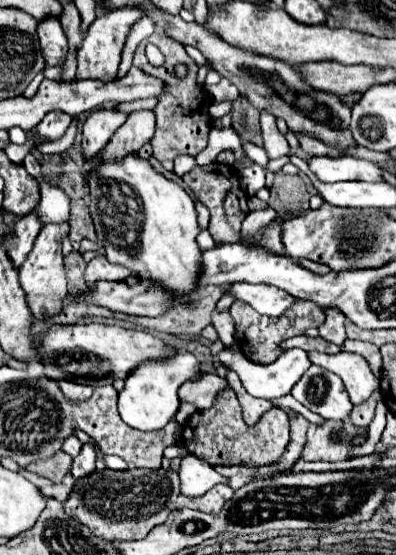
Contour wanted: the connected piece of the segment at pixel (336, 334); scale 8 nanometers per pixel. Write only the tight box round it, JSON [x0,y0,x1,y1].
[319,311,345,345]

